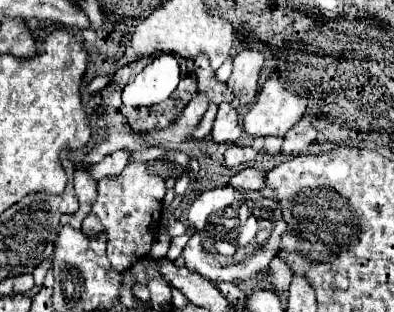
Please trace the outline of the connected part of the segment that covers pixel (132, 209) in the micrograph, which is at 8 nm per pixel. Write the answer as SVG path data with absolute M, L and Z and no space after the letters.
M130 163L118 177L104 177L98 181L98 197L92 205L90 215L84 219L82 231L86 237L106 235L106 251L112 267L120 273L128 271L142 253L142 243L148 241L148 253L156 239L160 215L162 215L162 199L166 195L164 179L148 173L146 163Z

